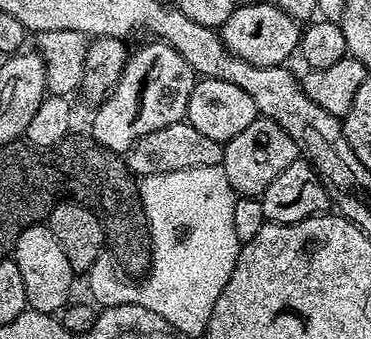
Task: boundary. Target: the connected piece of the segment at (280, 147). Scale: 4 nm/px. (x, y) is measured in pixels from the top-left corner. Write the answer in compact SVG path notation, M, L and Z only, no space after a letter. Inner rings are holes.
M259 116L255 122L248 124L240 136L232 136L230 142L222 147L222 171L228 176L228 184L232 184L235 195L243 198L258 198L288 168L288 164L299 161L298 145L272 120Z

